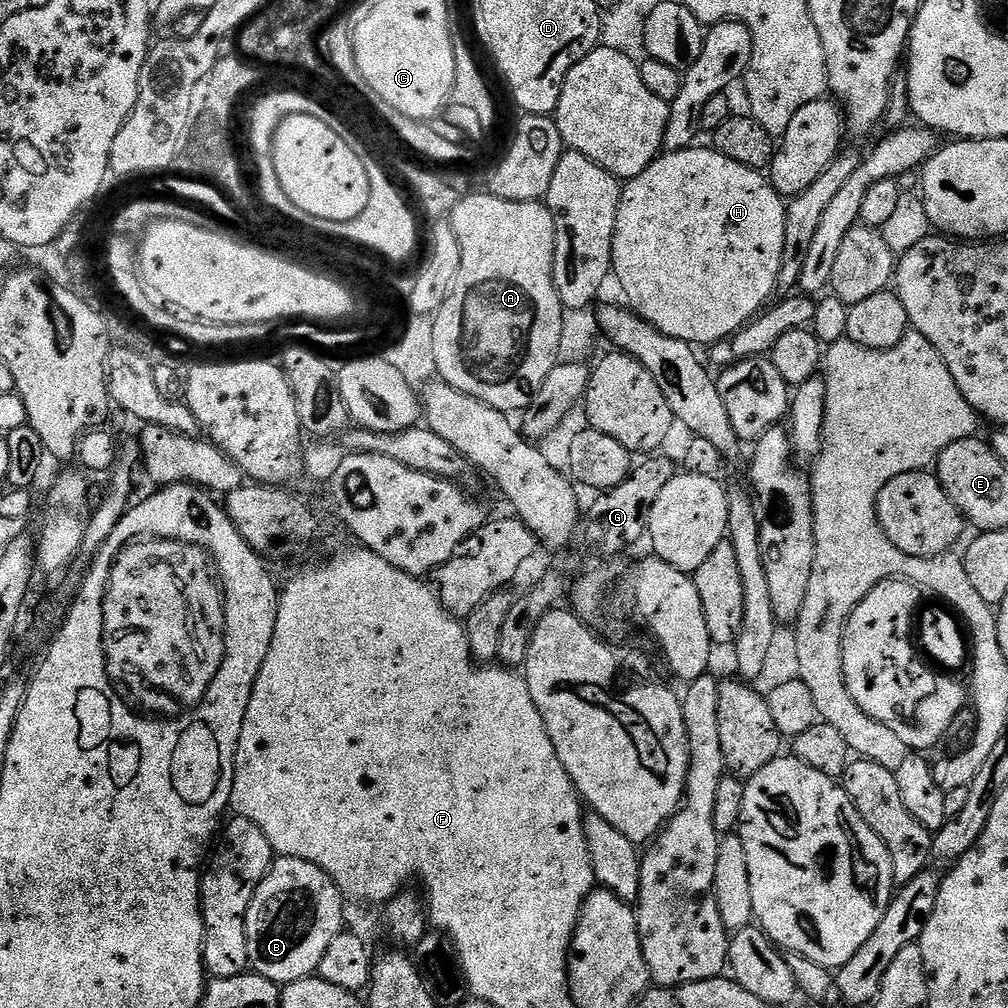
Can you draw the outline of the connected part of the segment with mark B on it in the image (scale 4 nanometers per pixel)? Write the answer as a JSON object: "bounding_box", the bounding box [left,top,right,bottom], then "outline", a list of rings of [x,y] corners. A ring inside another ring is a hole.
{"bounding_box":[244,856,345,986],"outline":[[[280,856],[273,859],[272,868],[258,886],[244,919],[251,971],[281,986],[313,975],[319,969],[322,954],[326,954],[330,942],[334,942],[336,935],[345,927],[344,904],[345,897],[341,896],[336,884],[318,866],[302,858]]]}

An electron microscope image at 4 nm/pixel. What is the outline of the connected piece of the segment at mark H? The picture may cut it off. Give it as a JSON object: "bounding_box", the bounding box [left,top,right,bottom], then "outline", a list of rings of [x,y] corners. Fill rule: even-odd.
{"bounding_box":[612,146,786,346],"outline":[[[711,146],[657,156],[642,174],[623,185],[618,218],[614,218],[612,272],[628,299],[627,307],[662,334],[693,346],[729,339],[773,299],[772,291],[777,291],[786,242],[785,207],[785,197],[777,194],[763,171],[742,166]]]}

